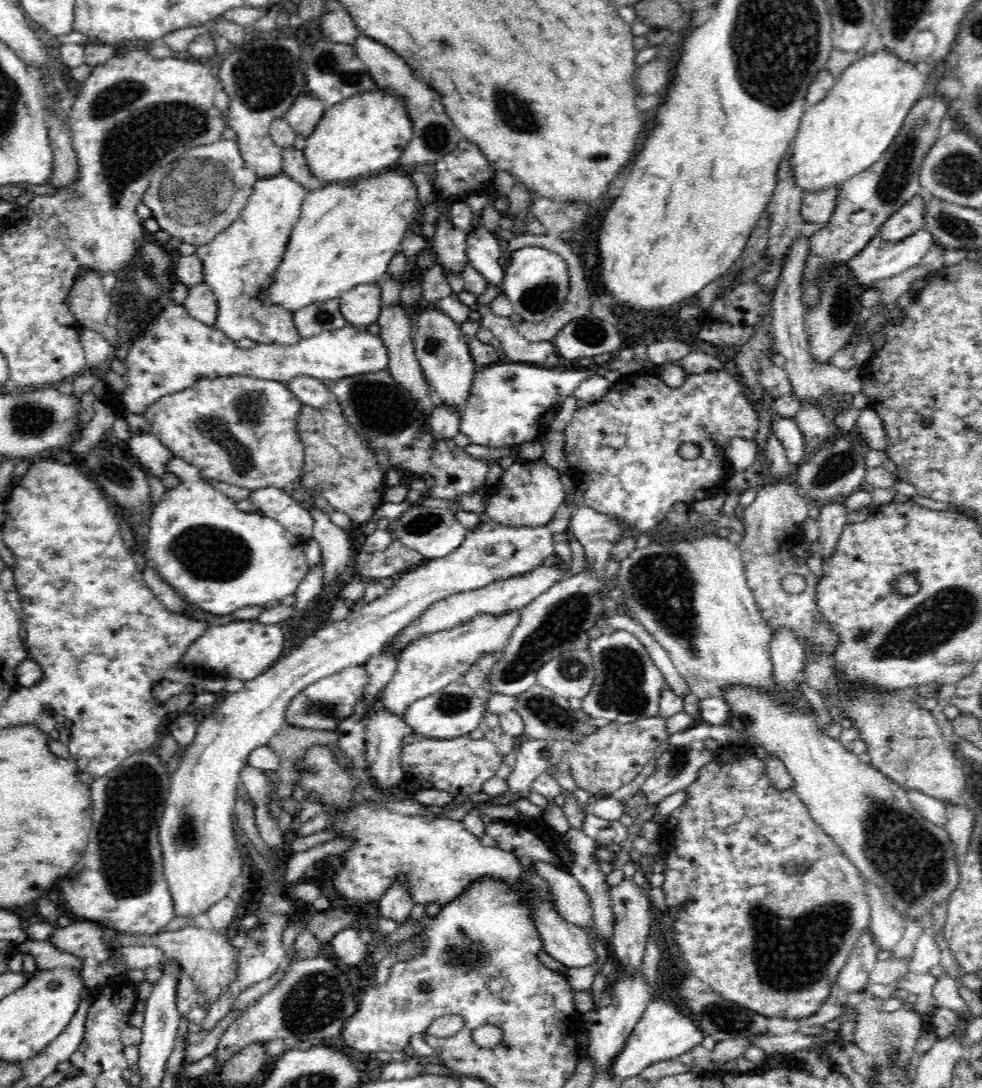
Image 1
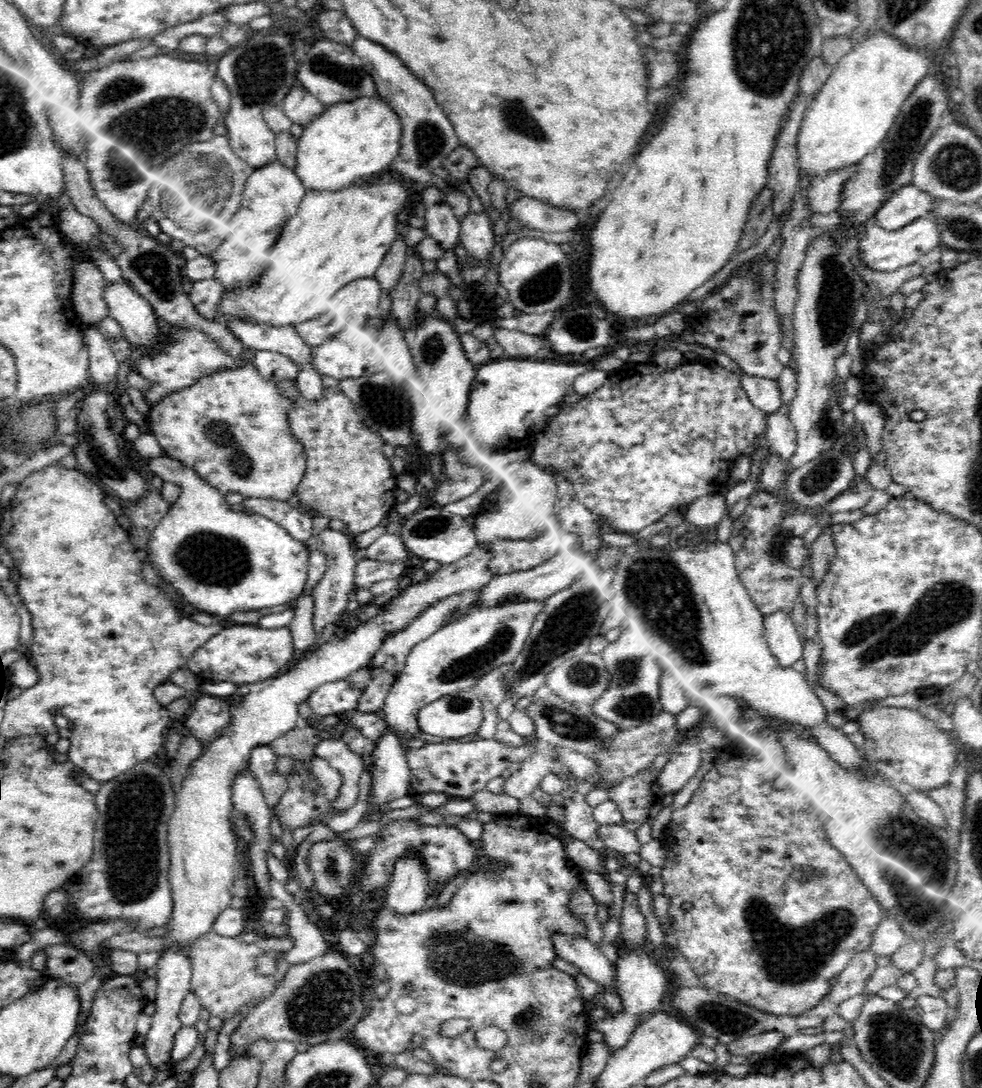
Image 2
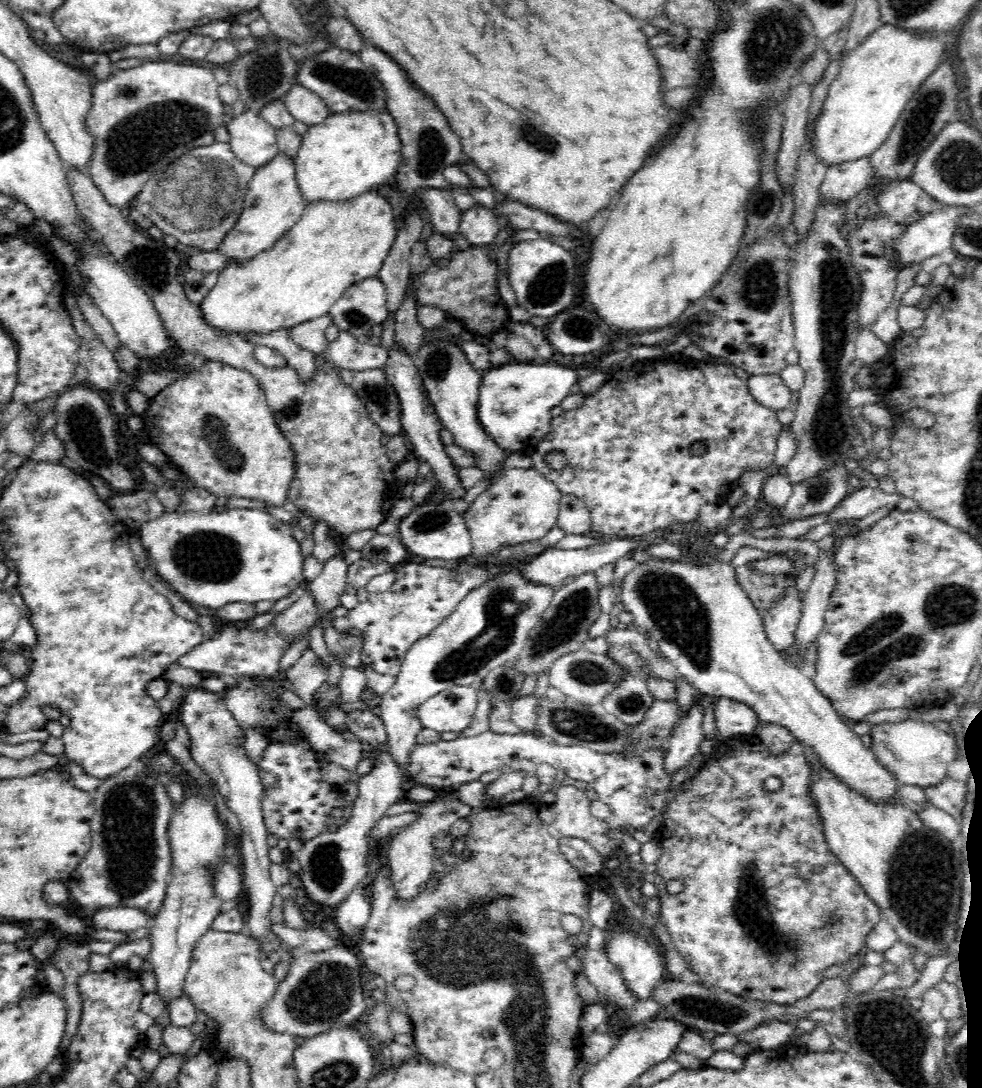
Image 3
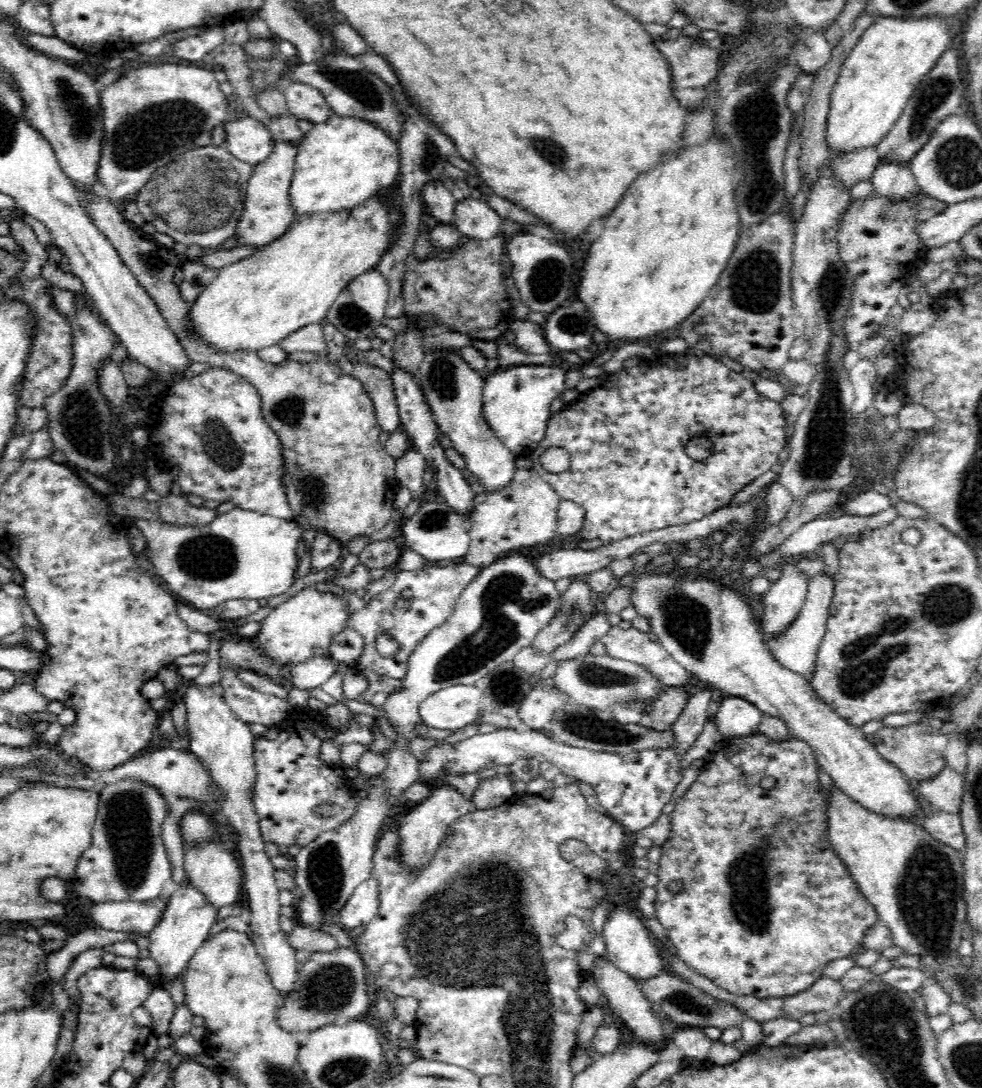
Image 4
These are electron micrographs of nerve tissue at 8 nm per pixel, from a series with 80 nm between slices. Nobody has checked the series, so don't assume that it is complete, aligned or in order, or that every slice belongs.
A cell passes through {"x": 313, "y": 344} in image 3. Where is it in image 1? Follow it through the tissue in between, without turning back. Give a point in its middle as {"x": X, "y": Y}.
{"x": 323, "y": 316}

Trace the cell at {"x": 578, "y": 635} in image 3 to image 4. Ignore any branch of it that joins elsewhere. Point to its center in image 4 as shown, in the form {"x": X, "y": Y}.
{"x": 577, "y": 606}

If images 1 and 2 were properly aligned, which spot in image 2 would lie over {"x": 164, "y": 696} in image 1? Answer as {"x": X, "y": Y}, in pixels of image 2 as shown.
{"x": 168, "y": 700}

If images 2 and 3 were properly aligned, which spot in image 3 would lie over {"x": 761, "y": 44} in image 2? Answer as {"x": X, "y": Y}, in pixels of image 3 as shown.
{"x": 765, "y": 48}

